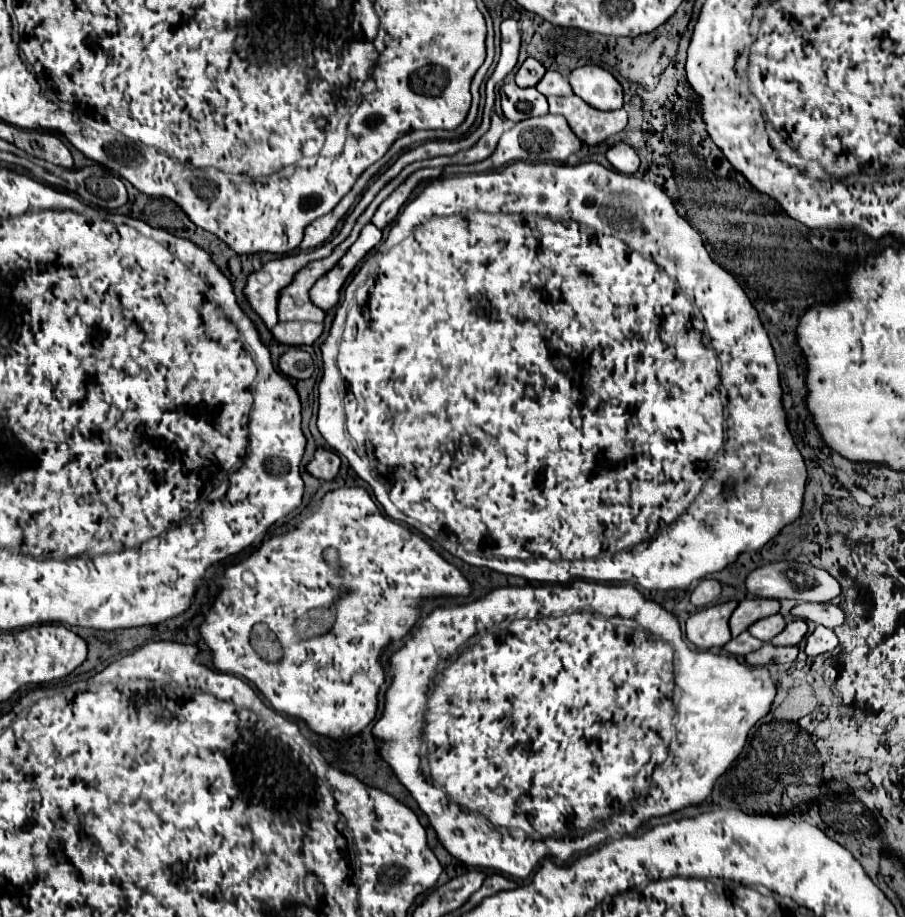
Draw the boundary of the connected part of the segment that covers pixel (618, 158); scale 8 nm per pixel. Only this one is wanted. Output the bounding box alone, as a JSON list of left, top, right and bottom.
[606,143,640,175]

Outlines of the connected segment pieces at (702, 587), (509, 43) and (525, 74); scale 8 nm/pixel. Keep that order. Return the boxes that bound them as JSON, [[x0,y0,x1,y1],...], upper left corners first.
[[690,579,720,607],[490,19,520,79],[516,59,546,87]]

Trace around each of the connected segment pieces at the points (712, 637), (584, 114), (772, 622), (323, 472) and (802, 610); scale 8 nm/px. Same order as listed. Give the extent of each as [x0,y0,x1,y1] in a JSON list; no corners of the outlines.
[[686,601,738,649],[548,97,626,145],[748,613,786,641],[306,447,340,481],[790,603,844,629]]

